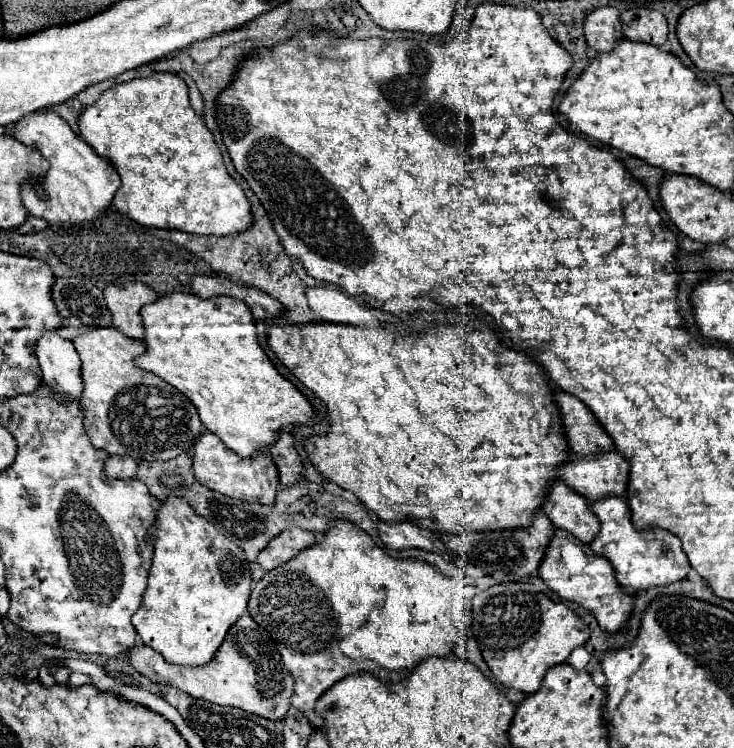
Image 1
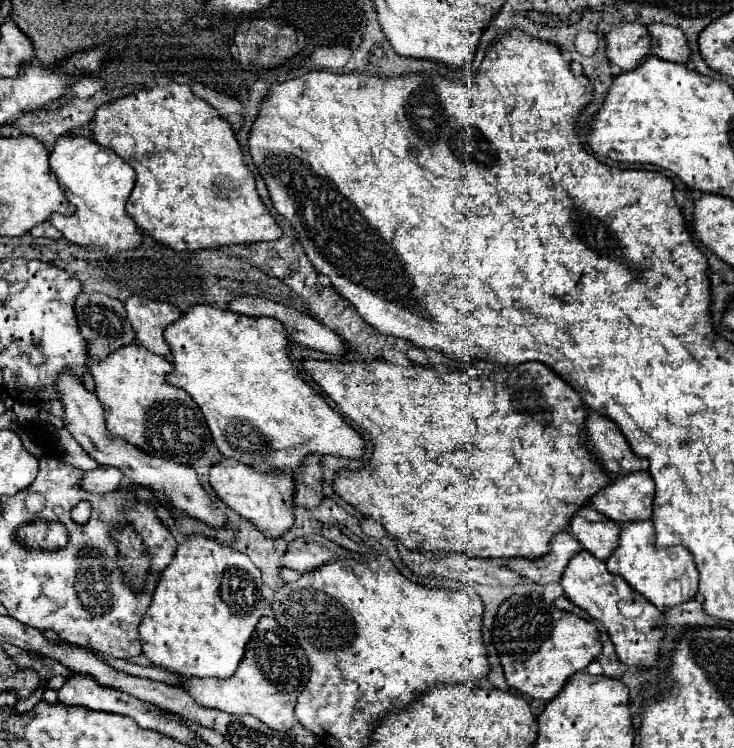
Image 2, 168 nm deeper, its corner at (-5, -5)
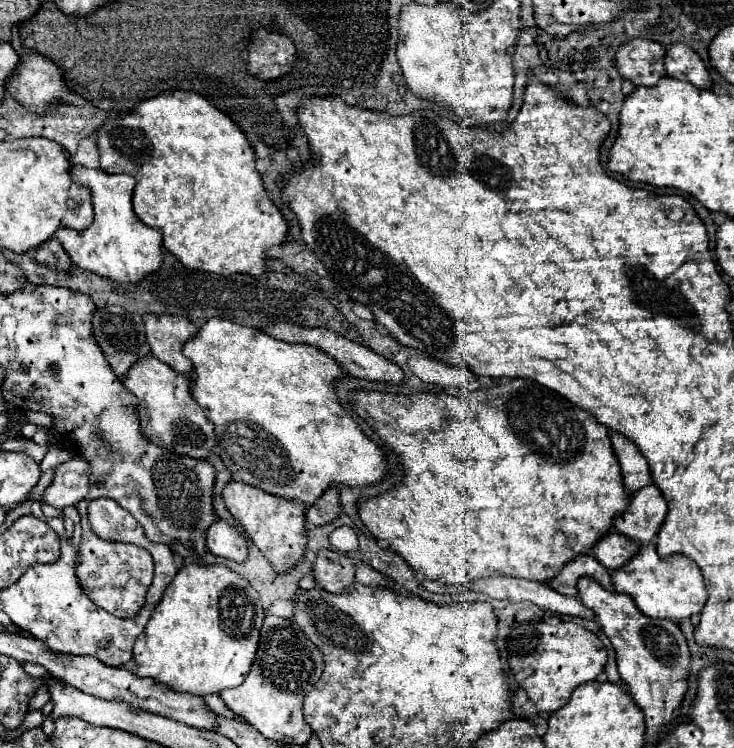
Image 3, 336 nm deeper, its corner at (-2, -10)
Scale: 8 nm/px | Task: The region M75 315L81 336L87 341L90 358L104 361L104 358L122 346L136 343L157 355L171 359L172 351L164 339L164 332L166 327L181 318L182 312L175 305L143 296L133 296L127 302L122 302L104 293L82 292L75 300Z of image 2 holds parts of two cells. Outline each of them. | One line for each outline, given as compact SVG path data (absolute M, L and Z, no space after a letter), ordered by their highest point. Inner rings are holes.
M82 292L75 300L75 315L81 336L87 341L92 360L104 361L104 358L122 346L137 343L136 331L127 318L124 302L119 299L108 297L104 293Z
M133 296L124 302L127 318L136 331L136 342L149 351L172 358L172 351L164 339L165 328L182 316L179 308L166 302Z

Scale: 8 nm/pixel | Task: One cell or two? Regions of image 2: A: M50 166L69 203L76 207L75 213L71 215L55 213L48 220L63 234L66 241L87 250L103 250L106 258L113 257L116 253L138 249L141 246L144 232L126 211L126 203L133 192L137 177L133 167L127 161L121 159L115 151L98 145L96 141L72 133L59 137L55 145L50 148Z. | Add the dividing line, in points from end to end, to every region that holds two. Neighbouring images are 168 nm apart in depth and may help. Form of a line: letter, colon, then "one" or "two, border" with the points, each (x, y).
A: one

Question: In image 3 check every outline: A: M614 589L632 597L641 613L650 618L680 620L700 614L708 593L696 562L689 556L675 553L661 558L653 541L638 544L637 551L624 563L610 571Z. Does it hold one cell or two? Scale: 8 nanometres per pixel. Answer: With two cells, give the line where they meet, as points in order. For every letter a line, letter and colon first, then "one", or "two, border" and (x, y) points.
A: one

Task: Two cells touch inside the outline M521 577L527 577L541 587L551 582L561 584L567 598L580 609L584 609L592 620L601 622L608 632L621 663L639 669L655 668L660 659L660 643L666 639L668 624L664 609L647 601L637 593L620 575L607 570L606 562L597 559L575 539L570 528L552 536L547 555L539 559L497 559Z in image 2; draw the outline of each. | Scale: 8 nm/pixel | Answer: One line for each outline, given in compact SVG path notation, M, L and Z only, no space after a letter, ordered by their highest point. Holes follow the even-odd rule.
M566 528L552 536L547 555L539 559L497 559L497 562L507 565L507 568L513 569L521 577L527 577L541 588L551 582L559 582L569 561L581 550L584 550L583 545L575 539L570 528Z
M585 550L572 557L558 583L573 604L584 609L592 620L601 622L621 663L639 669L655 668L658 665L660 643L666 639L668 631L664 609L651 604L641 593L632 589L623 577L610 573L606 562Z

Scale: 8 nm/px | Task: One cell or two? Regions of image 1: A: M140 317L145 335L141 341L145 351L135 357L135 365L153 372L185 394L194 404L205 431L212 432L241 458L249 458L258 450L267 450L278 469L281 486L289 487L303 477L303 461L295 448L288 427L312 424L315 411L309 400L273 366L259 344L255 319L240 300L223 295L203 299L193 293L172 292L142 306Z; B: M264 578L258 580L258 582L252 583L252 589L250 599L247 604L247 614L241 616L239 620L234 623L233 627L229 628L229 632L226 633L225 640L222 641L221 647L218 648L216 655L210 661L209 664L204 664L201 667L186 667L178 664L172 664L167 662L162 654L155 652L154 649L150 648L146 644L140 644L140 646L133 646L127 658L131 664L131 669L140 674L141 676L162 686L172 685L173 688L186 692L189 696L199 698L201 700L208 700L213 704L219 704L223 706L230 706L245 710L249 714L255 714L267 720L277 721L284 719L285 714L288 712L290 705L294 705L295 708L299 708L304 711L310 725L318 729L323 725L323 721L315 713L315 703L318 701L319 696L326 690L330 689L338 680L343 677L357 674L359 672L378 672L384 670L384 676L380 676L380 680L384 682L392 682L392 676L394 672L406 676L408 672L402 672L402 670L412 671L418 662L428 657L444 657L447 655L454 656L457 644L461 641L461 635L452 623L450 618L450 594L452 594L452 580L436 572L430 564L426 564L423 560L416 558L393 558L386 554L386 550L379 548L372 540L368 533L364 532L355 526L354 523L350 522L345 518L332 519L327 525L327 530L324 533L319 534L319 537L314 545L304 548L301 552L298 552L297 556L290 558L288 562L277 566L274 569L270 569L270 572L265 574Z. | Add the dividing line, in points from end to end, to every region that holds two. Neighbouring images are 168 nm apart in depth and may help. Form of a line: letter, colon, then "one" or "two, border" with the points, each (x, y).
A: two, border (287, 429), (282, 428), (279, 430), (275, 435), (275, 440), (267, 449)
B: two, border (248, 612), (276, 645), (280, 659), (291, 675), (291, 704)

